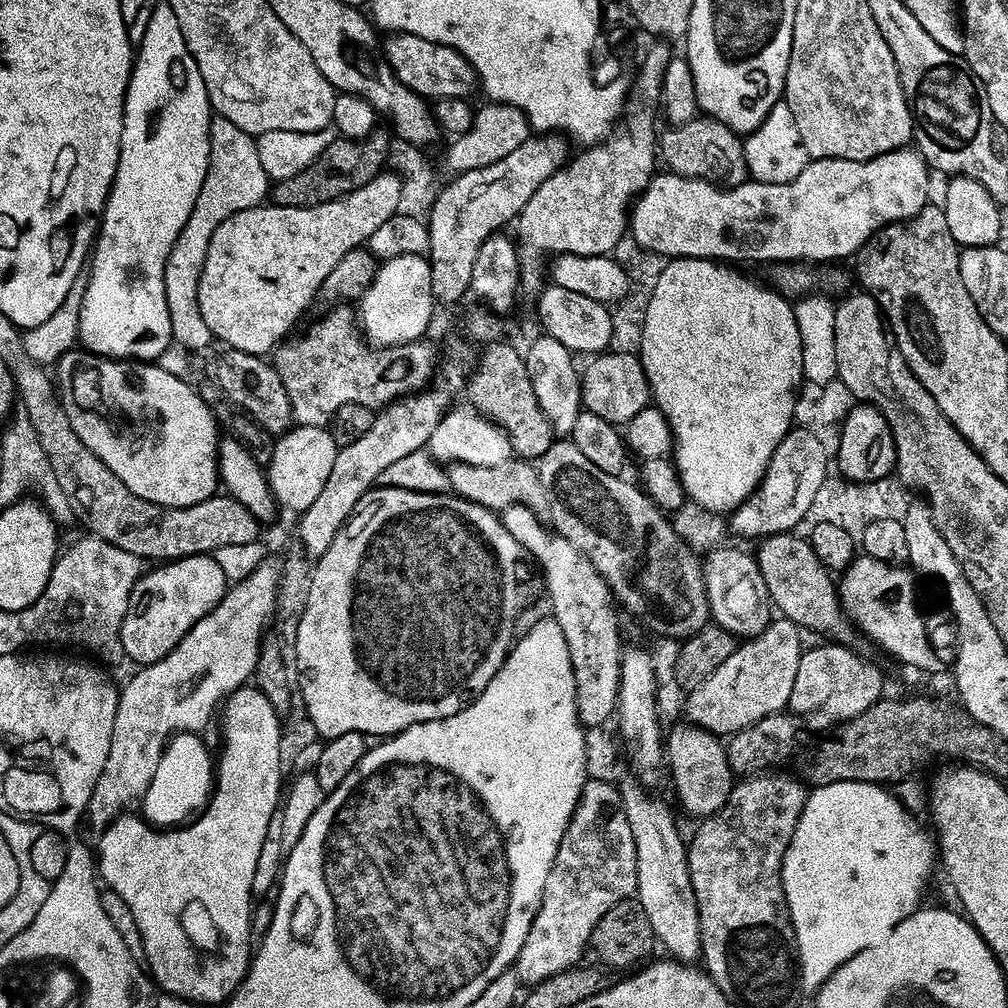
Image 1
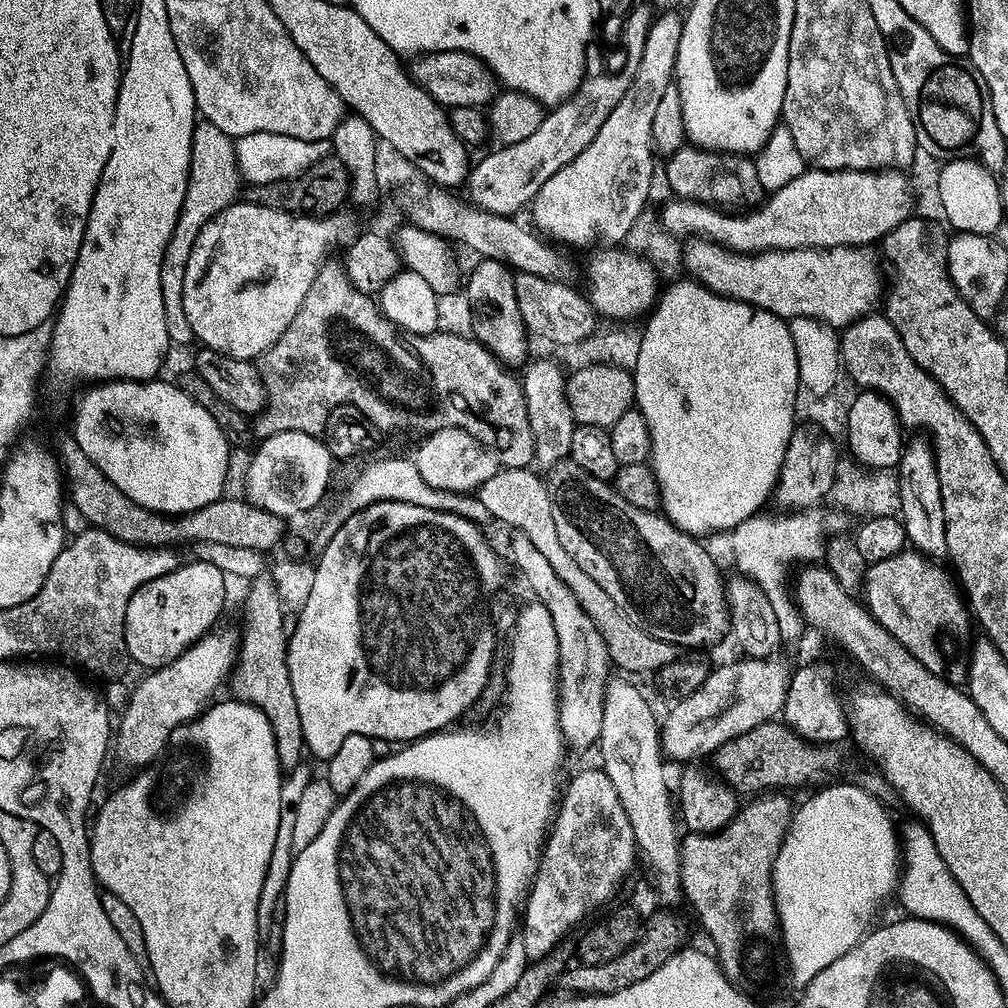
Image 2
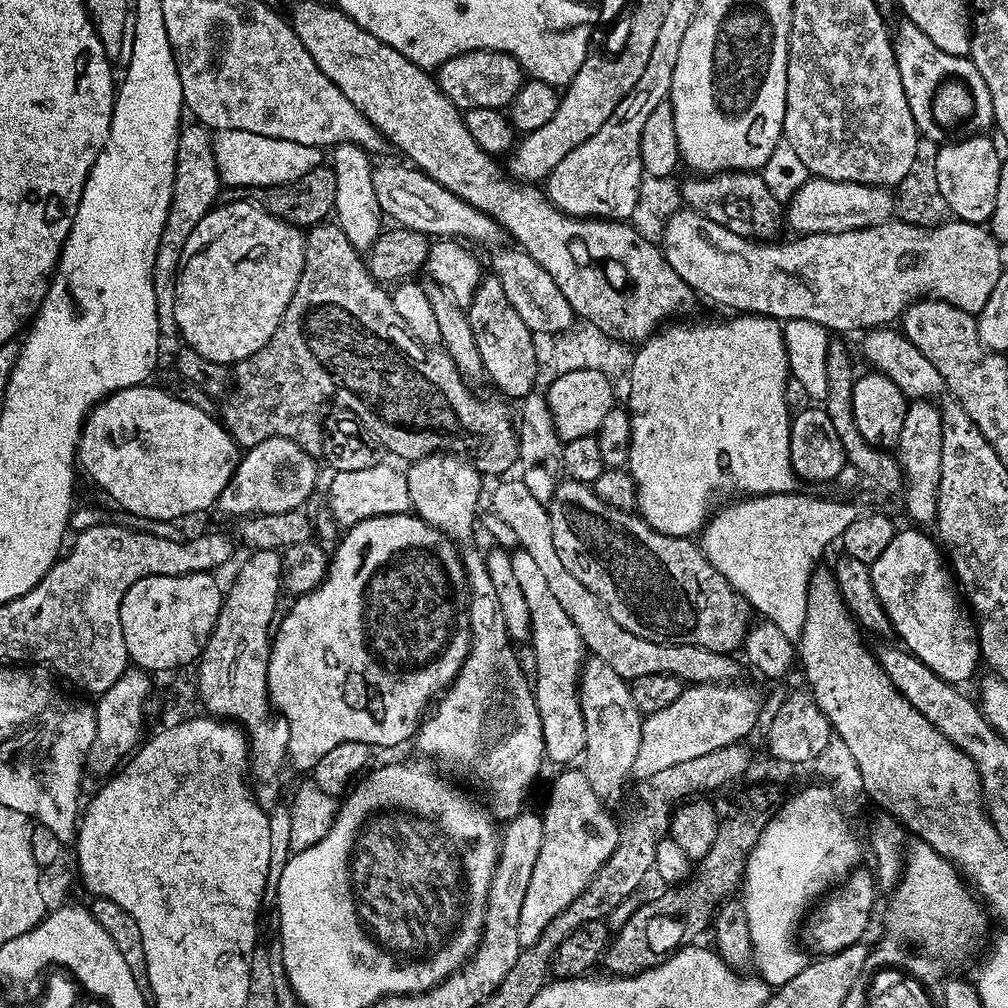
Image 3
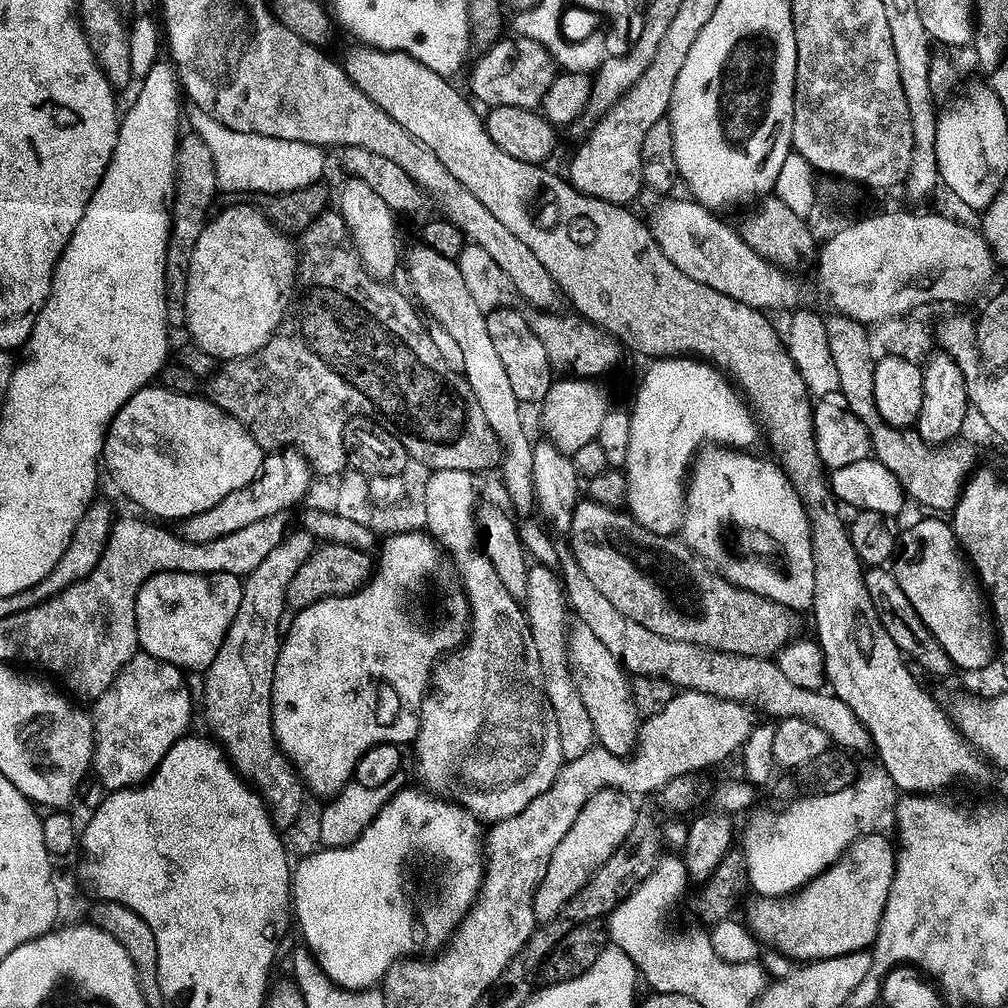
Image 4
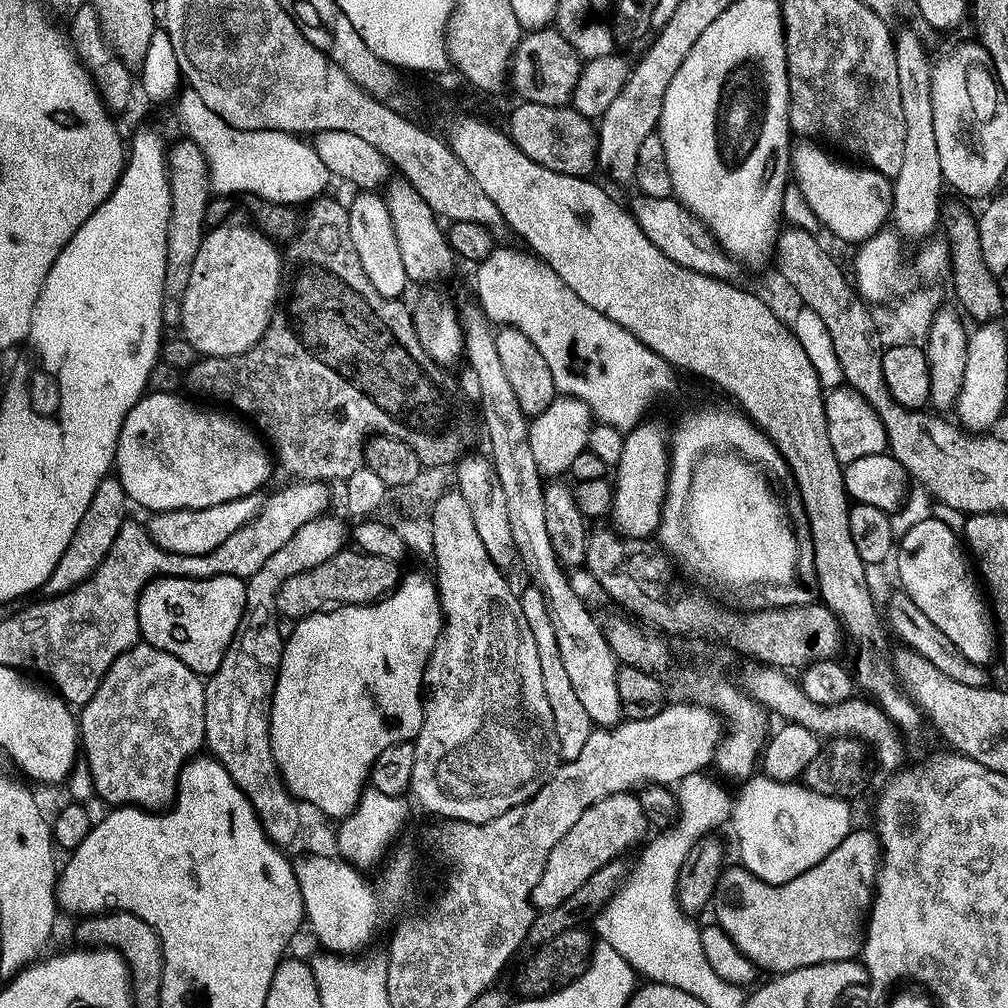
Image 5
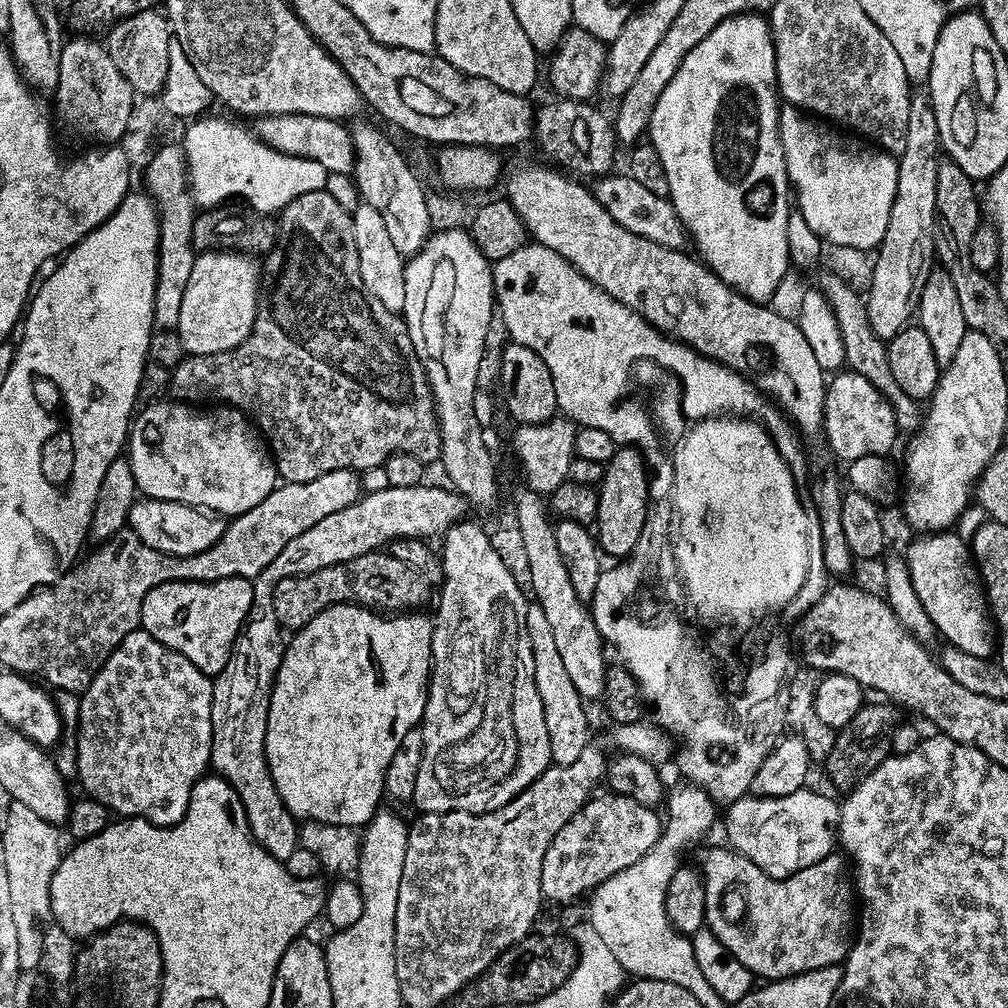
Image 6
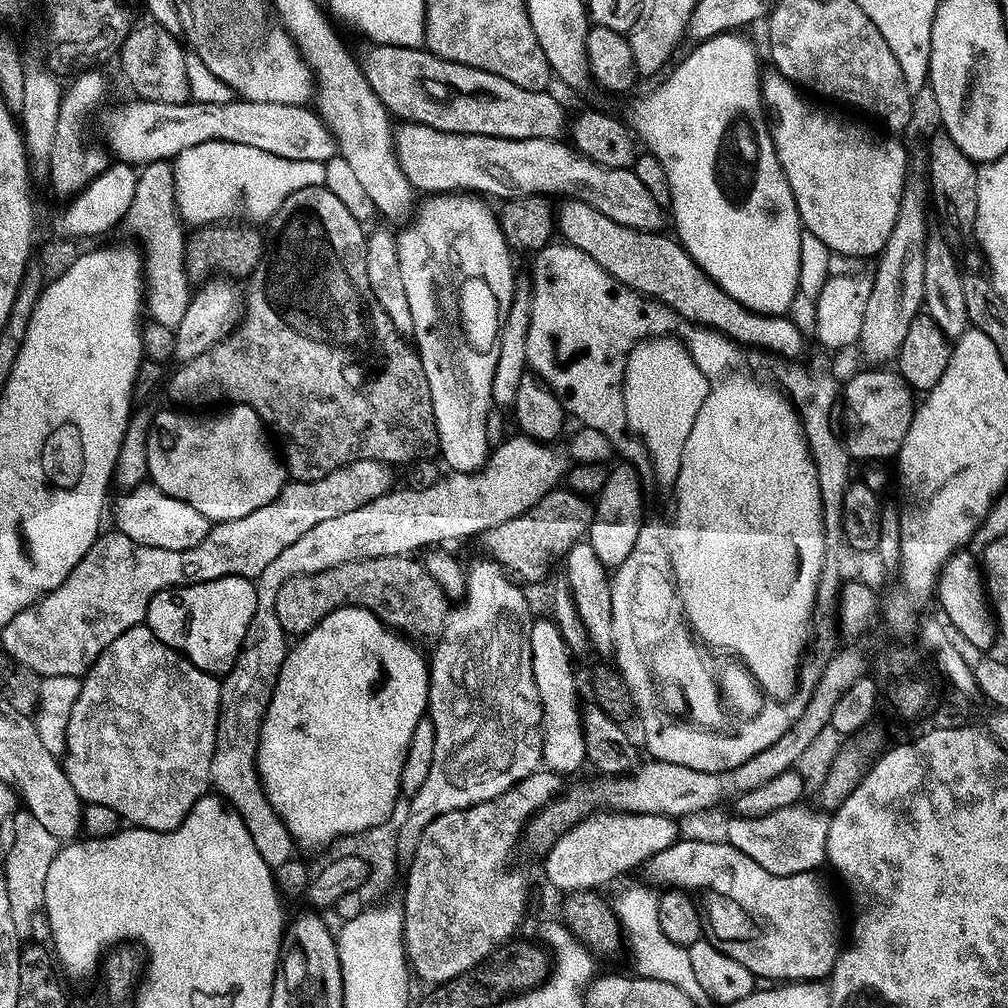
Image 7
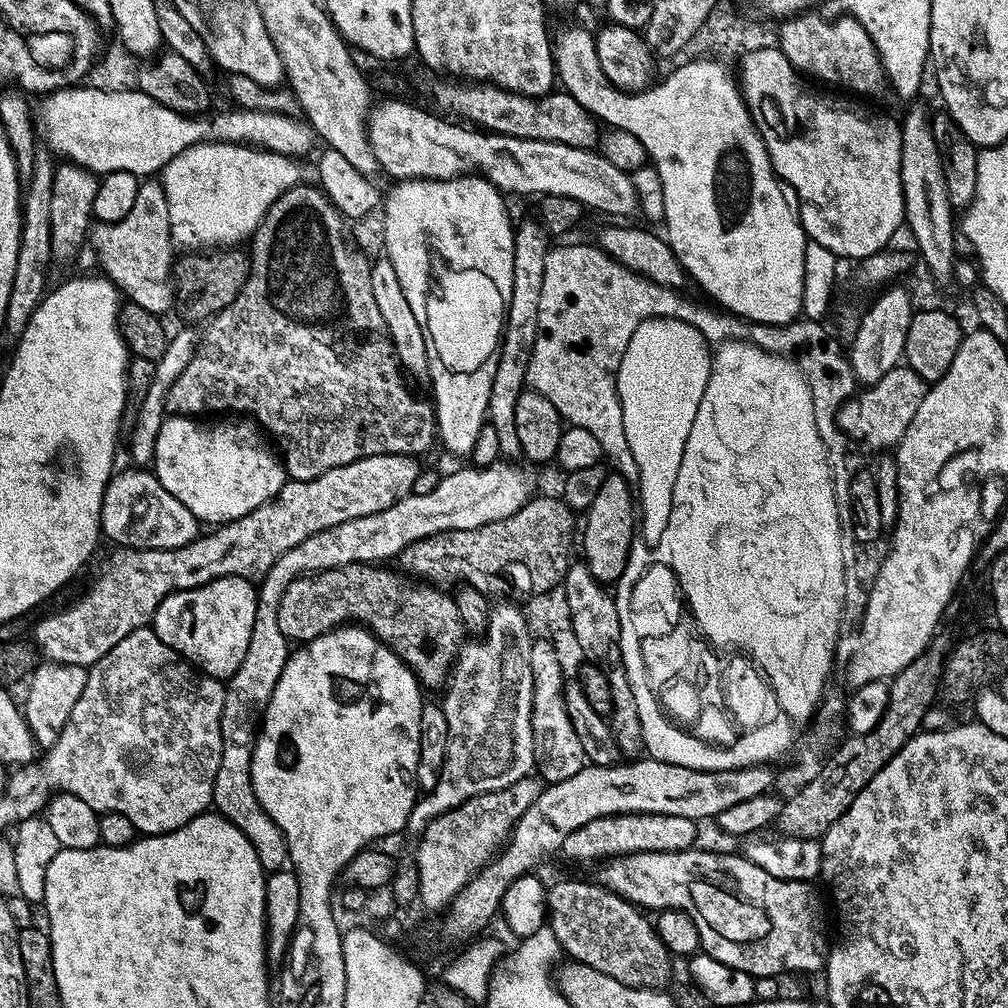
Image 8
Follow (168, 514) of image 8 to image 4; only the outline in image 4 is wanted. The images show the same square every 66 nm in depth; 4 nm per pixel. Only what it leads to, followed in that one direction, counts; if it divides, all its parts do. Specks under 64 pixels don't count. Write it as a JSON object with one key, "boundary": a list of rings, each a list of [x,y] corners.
{"boundary":[[[283,449],[269,453],[261,468],[261,473],[242,490],[234,490],[218,502],[218,506],[203,511],[202,514],[188,517],[181,525],[182,538],[192,544],[208,544],[235,530],[242,530],[262,518],[277,516],[300,501],[308,490],[312,471],[300,452]]]}

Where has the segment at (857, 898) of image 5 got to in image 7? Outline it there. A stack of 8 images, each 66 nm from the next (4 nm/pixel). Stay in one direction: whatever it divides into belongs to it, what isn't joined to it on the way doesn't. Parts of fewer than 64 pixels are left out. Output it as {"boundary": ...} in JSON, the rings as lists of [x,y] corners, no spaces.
{"boundary":[[[680,838],[669,848],[662,849],[662,851],[647,857],[646,863],[648,863],[649,878],[658,884],[664,884],[660,886],[665,889],[680,888],[684,892],[695,894],[698,897],[704,922],[704,936],[714,946],[718,946],[718,950],[722,950],[722,954],[730,954],[730,958],[734,958],[734,962],[742,962],[742,966],[746,966],[746,970],[750,970],[761,981],[820,982],[831,977],[832,970],[836,967],[836,959],[840,957],[842,951],[842,940],[840,944],[840,912],[836,909],[835,898],[828,893],[827,886],[816,877],[816,874],[812,872],[799,872],[789,876],[770,874],[762,866],[758,866],[758,862],[754,862],[754,858],[742,854],[742,850],[738,850],[733,844],[727,842],[719,844],[716,840],[685,840],[685,838]]]}

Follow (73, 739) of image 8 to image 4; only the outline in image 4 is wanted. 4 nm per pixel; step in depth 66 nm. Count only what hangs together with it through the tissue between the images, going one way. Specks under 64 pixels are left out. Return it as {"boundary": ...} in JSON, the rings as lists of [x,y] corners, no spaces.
{"boundary":[[[137,651],[135,656],[130,658],[130,662],[126,662],[126,666],[122,666],[122,670],[114,678],[114,682],[100,697],[91,705],[90,715],[92,717],[92,763],[95,779],[104,786],[105,789],[115,790],[117,788],[130,788],[140,786],[147,781],[148,777],[155,772],[156,768],[162,762],[162,758],[170,750],[170,746],[174,746],[174,742],[178,742],[189,731],[188,723],[192,720],[192,692],[188,689],[188,684],[184,681],[185,673],[181,669],[176,668],[170,662],[162,662],[158,658],[154,658],[150,654]]]}

